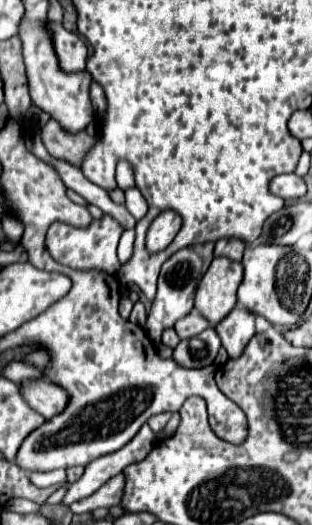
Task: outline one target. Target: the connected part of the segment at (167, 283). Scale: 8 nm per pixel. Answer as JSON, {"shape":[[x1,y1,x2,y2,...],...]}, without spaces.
{"shape":[[205,242,205,244,195,244,195,246,187,246,183,250,177,250,161,268,159,274,159,288,157,288,157,296,153,300,151,312,147,316,147,324,145,324,145,332,147,336,153,340,155,346,161,344,161,332,165,328,171,328,179,318,183,318,185,314,191,312,193,308,193,296,197,290,197,284,201,280,201,276,207,272,211,260,213,260,213,242]]}

